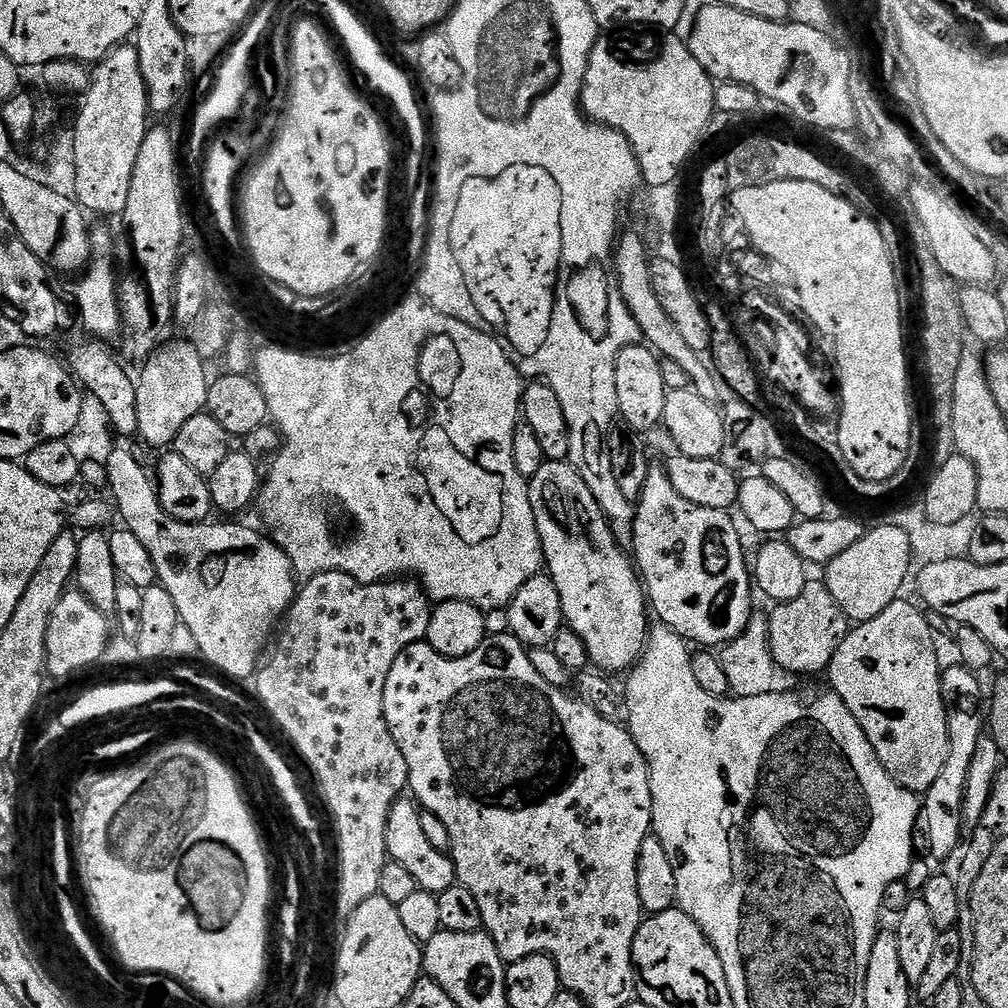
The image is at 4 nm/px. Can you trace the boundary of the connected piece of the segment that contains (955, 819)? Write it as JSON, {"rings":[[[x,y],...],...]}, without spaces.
{"rings":[[[963,666],[945,667],[940,674],[942,706],[946,706],[948,757],[946,766],[942,766],[942,774],[934,778],[934,786],[930,786],[922,796],[922,836],[924,832],[925,838],[928,839],[929,850],[940,860],[946,859],[956,847],[957,849],[961,847],[960,828],[962,829],[966,774],[970,774],[970,762],[974,758],[974,750],[978,750],[980,737],[986,732],[982,704],[980,708],[979,678],[981,677],[975,671]]]}

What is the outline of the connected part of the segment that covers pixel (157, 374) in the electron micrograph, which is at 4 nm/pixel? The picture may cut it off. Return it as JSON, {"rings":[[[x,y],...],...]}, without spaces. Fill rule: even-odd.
{"rings":[[[189,339],[172,340],[161,343],[155,352],[149,355],[143,364],[144,370],[137,377],[138,390],[138,426],[137,435],[154,448],[165,449],[176,441],[179,430],[192,417],[205,411],[208,402],[208,386],[210,376],[206,374],[205,357],[198,354],[198,350]]]}

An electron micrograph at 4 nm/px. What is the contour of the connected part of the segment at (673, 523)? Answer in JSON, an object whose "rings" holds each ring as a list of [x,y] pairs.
{"rings":[[[658,466],[650,468],[645,489],[634,507],[636,516],[630,552],[655,619],[667,628],[674,629],[683,640],[708,650],[716,650],[734,642],[746,630],[754,611],[754,581],[749,557],[744,557],[740,532],[735,522],[728,517],[729,513],[725,510],[710,510],[706,506],[694,506],[694,502],[682,498],[682,494],[670,486],[667,471]]]}

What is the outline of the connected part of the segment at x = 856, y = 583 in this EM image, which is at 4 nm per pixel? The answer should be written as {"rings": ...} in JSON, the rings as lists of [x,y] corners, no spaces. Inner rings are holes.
{"rings":[[[884,524],[881,528],[865,531],[864,536],[850,550],[838,554],[826,566],[826,583],[834,602],[842,606],[849,621],[863,622],[872,620],[888,604],[899,599],[901,588],[912,570],[913,558],[911,540],[901,525]]]}

